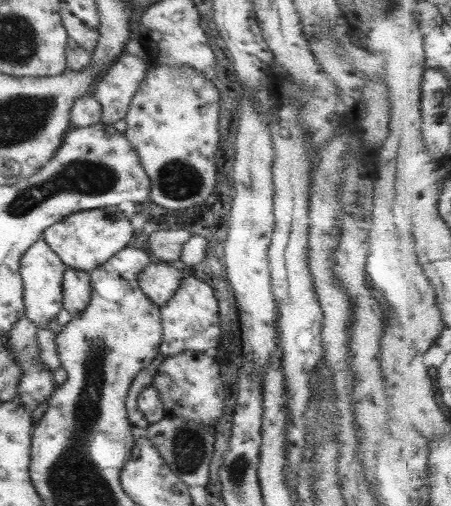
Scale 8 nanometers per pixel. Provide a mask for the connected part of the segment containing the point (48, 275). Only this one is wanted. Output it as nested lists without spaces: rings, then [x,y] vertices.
[[[43,240],[34,242],[23,254],[20,264],[20,273],[24,287],[24,316],[36,326],[49,328],[49,322],[53,318],[57,318],[57,314],[61,312],[63,299],[61,283],[63,283],[64,272],[67,267]]]

